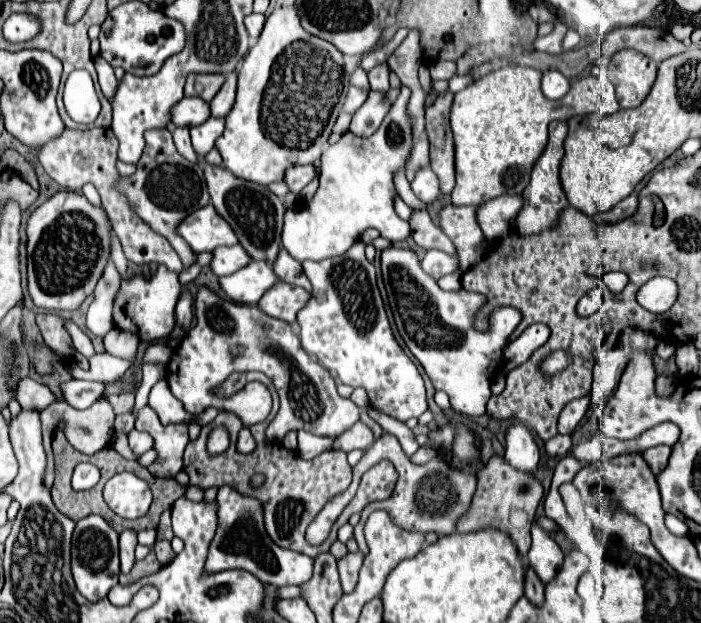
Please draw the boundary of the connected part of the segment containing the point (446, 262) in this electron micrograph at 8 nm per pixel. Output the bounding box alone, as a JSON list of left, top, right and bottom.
[421,249,457,279]

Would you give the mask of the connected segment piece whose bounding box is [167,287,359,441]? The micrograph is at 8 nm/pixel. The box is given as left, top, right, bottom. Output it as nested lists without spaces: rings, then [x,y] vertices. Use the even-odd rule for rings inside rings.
[[[201,287],[195,295],[195,317],[195,327],[179,349],[175,349],[167,365],[169,389],[191,415],[201,413],[209,405],[219,405],[219,409],[223,409],[223,399],[215,397],[213,391],[231,373],[261,371],[275,383],[281,399],[281,409],[267,427],[269,441],[281,441],[291,429],[337,437],[359,421],[359,407],[351,399],[337,395],[333,377],[303,351],[289,323],[265,315],[257,305],[239,305],[219,299],[207,287]]]

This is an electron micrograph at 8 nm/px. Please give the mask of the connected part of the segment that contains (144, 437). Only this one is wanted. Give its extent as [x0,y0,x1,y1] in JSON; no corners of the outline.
[129,431,153,455]

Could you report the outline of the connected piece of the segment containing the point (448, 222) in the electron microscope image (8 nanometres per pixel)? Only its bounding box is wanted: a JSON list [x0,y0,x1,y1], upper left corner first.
[439,205,483,271]

